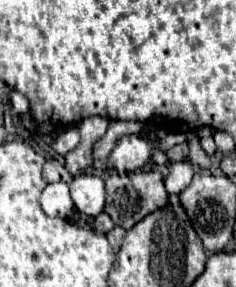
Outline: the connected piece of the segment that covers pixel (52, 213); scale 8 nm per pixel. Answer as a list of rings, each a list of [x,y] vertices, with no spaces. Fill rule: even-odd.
[[[57,181],[57,183],[49,183],[43,193],[41,193],[41,207],[49,217],[61,217],[61,219],[69,219],[75,215],[75,205],[69,193],[69,183],[65,181]]]

